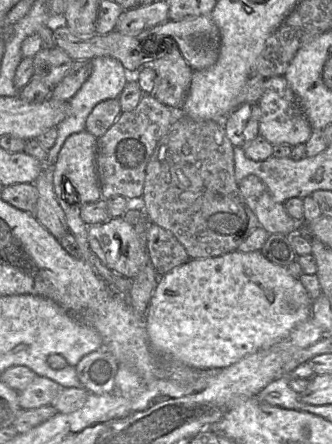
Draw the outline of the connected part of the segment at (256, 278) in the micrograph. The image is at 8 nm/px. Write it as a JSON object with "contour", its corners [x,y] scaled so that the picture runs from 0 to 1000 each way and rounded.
{"contour":[[[705,565],[660,579],[572,583],[566,590],[527,601],[512,613],[485,619],[443,694],[437,736],[452,773],[470,793],[503,800],[521,813],[599,836],[669,831],[717,815],[744,800],[816,782],[864,761],[898,732],[937,716],[940,682],[943,676],[934,671],[913,640],[901,628],[877,622],[861,601],[813,590],[786,565],[750,570]]]}

